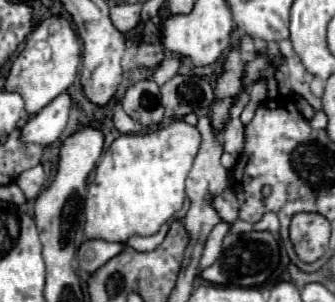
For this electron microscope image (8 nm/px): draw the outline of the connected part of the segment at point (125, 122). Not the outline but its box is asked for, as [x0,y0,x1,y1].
[113,101,145,133]

